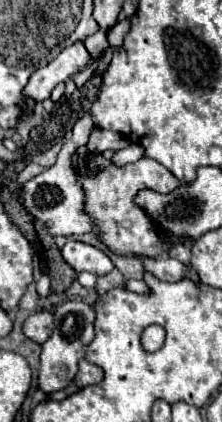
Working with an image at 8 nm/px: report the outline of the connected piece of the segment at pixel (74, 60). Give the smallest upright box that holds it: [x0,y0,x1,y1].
[24,42,90,102]

